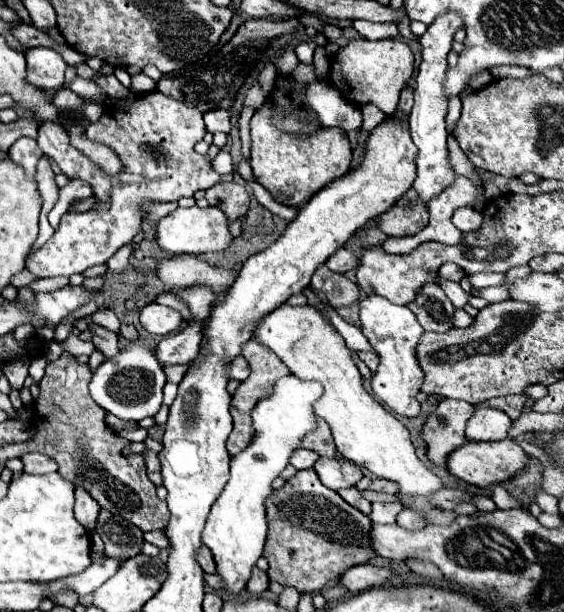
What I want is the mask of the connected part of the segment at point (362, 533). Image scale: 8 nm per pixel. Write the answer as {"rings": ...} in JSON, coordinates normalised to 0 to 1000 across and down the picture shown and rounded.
{"rings":[[[557,766],[528,770],[472,812],[472,848],[475,877],[468,910],[479,920],[475,943],[532,969],[564,969],[613,930],[667,910],[656,887],[660,851],[617,825],[596,802],[574,796]]]}

